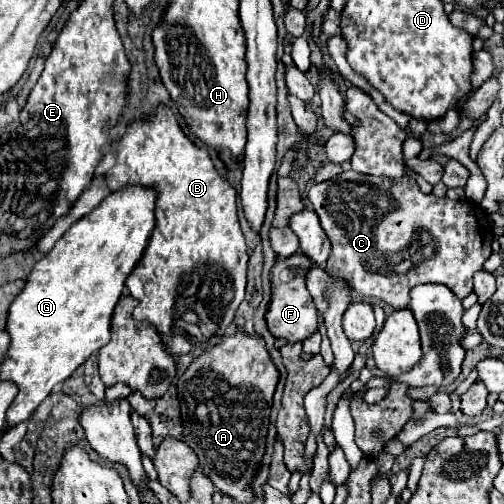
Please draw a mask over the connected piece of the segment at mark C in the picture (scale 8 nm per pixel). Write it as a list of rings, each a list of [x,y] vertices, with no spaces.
[[[343,171],[341,175],[337,175],[335,179],[329,179],[329,181],[323,181],[323,183],[315,183],[309,193],[307,193],[319,221],[321,221],[321,227],[325,231],[325,235],[329,237],[331,241],[331,255],[327,259],[327,273],[331,277],[343,277],[345,281],[351,283],[351,289],[357,291],[359,295],[365,295],[365,297],[375,297],[379,301],[385,301],[389,303],[393,309],[403,309],[407,307],[407,293],[415,287],[415,285],[421,285],[421,283],[441,283],[441,285],[447,285],[459,299],[465,299],[469,293],[473,293],[473,275],[483,267],[483,263],[489,259],[491,255],[491,241],[493,241],[493,233],[491,233],[491,227],[483,215],[483,211],[479,209],[479,205],[471,203],[471,201],[451,201],[449,197],[435,197],[433,193],[422,194],[414,178],[409,178],[409,189],[407,189],[407,177],[401,177],[401,179],[385,179],[385,177],[373,177],[373,175],[363,175],[363,173],[355,173],[355,171]]]

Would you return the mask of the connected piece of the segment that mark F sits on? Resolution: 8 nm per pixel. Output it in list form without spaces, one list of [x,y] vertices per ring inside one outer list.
[[[295,253],[287,259],[279,259],[271,269],[271,301],[267,309],[267,327],[275,339],[283,339],[287,343],[305,341],[317,331],[317,309],[309,291],[305,289],[305,273],[313,263],[307,257]]]

